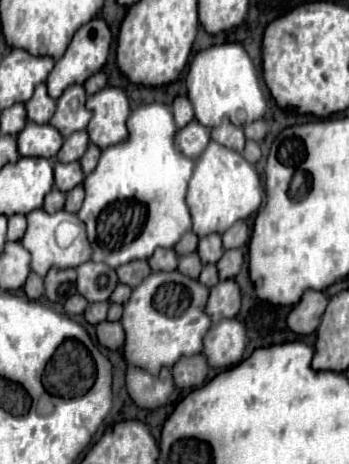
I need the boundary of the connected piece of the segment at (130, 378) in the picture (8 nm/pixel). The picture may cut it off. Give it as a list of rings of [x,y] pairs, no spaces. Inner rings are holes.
[[[135,366],[127,368],[127,392],[139,408],[155,410],[163,406],[169,400],[173,388],[175,386],[169,368],[163,368],[157,376],[147,374],[147,370],[139,370]]]

